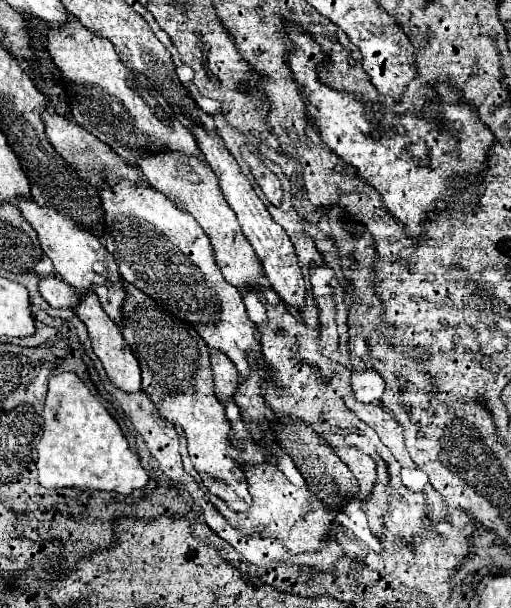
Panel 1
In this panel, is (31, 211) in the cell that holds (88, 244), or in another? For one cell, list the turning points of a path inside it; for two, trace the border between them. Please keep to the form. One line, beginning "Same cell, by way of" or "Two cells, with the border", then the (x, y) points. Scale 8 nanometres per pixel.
Same cell, by way of (69, 242)

